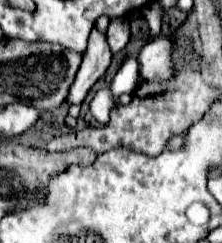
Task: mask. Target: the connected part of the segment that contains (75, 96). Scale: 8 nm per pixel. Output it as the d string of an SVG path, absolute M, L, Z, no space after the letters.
M96 27L90 33L90 43L88 43L88 51L84 57L84 65L80 65L78 75L74 85L70 87L70 95L68 95L68 103L76 103L80 105L86 97L86 93L92 89L92 85L104 77L108 65L112 59L112 51L106 43L106 33L98 31Z

